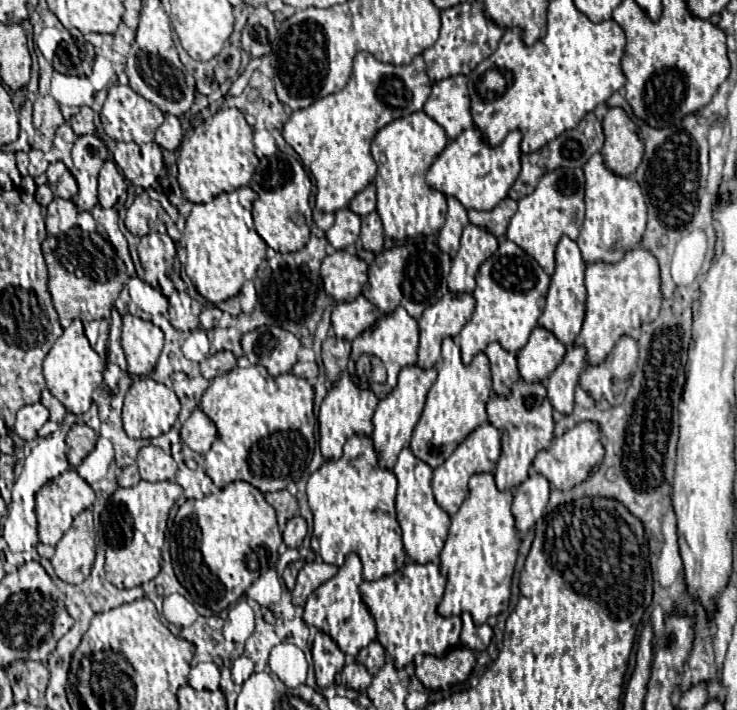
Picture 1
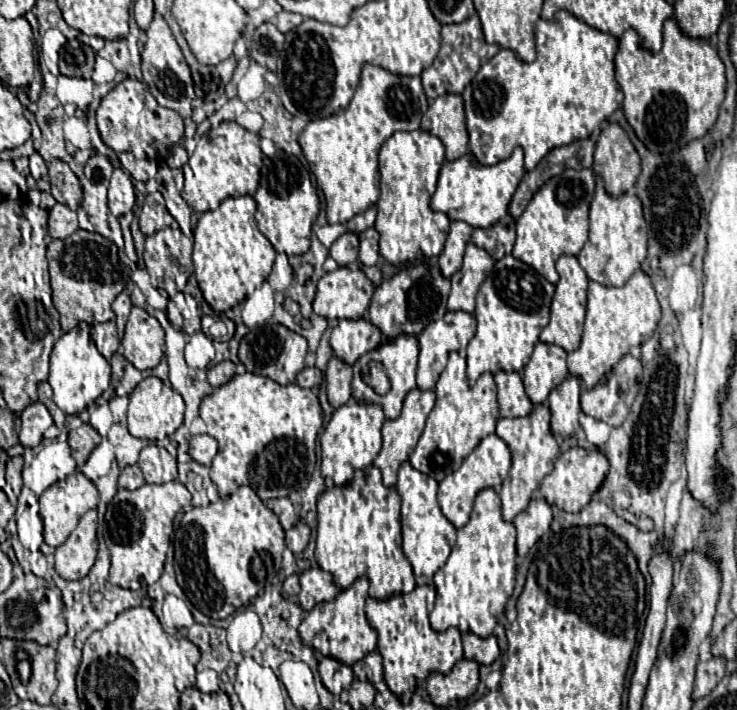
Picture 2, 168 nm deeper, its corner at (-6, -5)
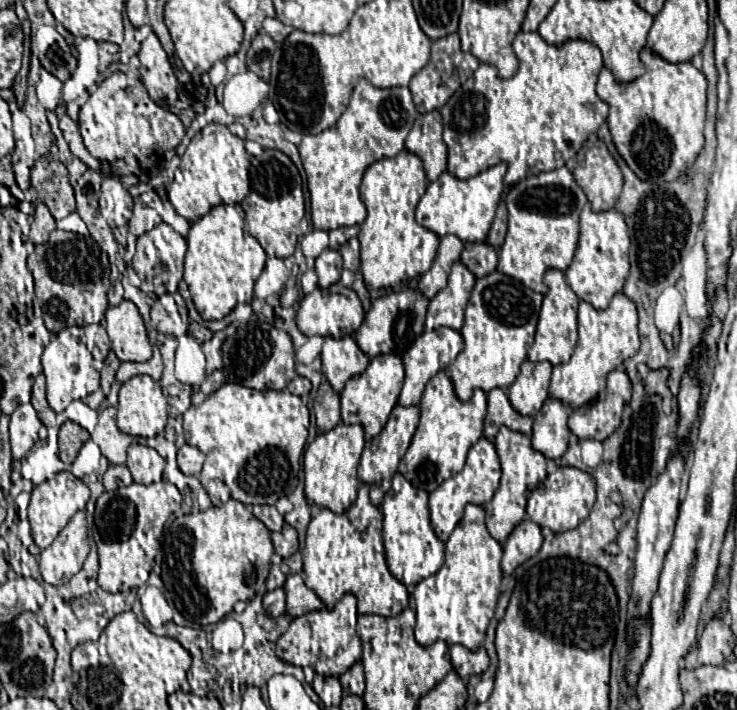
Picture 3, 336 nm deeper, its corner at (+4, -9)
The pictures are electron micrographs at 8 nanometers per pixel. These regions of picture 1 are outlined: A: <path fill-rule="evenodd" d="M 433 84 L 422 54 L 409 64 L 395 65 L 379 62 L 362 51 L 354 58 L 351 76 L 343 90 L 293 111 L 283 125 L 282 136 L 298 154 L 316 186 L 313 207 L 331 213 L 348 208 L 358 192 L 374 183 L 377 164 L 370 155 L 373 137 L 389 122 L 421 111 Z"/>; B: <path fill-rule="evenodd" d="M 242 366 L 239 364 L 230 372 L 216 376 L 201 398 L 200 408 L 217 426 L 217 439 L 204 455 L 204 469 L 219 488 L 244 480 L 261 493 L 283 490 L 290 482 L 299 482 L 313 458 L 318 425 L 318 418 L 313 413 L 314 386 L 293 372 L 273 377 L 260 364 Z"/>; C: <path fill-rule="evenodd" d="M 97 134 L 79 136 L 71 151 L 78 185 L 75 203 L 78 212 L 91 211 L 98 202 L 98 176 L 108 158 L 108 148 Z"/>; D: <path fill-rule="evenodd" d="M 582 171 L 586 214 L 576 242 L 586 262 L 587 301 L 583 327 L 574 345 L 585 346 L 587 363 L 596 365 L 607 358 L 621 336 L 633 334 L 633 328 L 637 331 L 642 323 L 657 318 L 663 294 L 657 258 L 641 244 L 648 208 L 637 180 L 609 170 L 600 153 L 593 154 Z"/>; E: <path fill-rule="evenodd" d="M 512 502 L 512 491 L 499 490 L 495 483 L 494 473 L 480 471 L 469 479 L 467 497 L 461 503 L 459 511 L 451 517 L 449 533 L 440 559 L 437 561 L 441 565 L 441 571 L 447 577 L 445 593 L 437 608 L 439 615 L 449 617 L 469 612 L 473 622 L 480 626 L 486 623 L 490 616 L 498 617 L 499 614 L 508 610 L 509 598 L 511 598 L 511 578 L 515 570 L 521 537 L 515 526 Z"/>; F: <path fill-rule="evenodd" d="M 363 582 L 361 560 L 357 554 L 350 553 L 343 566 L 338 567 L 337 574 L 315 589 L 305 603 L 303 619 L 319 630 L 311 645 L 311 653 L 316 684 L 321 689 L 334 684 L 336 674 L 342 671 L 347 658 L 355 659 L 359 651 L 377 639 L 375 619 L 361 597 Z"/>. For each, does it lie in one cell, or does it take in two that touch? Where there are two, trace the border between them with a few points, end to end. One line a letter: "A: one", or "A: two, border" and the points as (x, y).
A: one
B: one
C: one
D: two, border (640, 244), (630, 248), (614, 262), (600, 260), (592, 261), (586, 265)
E: one
F: two, border (319, 630), (325, 632), (347, 657)

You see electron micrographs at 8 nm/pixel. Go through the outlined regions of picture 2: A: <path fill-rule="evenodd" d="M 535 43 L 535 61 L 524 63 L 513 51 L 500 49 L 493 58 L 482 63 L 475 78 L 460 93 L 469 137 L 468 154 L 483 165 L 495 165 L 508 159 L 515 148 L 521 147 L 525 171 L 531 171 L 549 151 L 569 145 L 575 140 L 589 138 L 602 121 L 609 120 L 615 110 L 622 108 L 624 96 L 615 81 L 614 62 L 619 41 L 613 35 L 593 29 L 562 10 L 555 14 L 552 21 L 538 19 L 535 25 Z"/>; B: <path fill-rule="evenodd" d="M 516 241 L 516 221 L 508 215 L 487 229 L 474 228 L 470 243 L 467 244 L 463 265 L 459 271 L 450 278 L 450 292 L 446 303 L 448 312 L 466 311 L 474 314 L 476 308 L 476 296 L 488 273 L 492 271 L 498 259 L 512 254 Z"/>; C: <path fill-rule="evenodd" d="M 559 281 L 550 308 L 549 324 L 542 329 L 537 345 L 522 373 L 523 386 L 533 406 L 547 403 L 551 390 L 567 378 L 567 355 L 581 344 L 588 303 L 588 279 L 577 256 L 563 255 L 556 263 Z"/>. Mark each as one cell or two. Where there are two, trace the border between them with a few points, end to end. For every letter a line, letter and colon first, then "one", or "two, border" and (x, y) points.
A: one
B: two, border (470, 242), (482, 248), (495, 262)
C: two, border (540, 342), (556, 344), (567, 354)

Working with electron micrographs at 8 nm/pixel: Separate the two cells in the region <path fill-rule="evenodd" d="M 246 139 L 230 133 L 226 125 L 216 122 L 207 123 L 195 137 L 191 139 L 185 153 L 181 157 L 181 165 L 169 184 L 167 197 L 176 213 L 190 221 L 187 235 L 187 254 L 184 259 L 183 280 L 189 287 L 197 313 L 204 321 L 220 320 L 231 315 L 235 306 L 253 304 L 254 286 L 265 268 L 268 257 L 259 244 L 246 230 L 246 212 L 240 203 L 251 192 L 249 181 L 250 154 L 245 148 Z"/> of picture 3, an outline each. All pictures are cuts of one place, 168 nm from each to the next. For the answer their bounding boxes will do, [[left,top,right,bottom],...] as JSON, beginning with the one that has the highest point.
[[167,123,251,222],[183,205,268,321]]

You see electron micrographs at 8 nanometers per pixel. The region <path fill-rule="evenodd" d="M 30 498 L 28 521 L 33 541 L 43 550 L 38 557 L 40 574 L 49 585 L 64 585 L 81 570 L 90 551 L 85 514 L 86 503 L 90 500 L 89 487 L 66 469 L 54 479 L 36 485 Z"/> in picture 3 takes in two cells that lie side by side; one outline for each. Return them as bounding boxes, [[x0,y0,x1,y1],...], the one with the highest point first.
[[28,469,90,550],[38,511,90,585]]

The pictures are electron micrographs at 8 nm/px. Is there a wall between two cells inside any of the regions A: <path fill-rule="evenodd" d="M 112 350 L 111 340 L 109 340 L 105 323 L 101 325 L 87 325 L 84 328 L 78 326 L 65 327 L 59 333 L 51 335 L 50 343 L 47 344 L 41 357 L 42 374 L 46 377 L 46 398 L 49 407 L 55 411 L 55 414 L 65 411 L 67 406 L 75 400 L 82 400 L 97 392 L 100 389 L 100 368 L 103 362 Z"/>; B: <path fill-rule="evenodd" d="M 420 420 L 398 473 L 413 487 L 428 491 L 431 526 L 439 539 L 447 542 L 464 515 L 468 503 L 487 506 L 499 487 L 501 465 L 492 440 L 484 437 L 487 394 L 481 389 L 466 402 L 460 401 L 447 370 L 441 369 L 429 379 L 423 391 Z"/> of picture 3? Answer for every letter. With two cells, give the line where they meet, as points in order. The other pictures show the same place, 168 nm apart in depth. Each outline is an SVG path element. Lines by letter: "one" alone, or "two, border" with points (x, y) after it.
A: two, border (82, 328), (85, 346), (92, 356), (93, 365), (99, 370)
B: two, border (483, 436), (468, 449), (464, 464), (460, 469), (428, 492)

